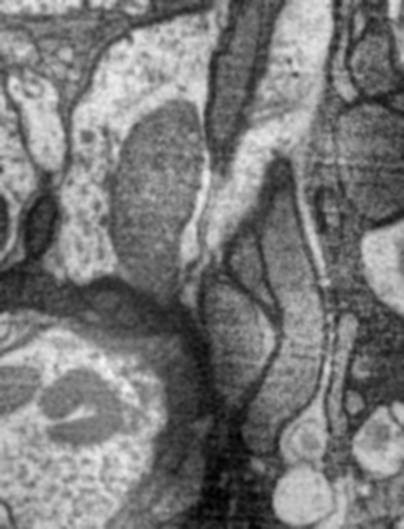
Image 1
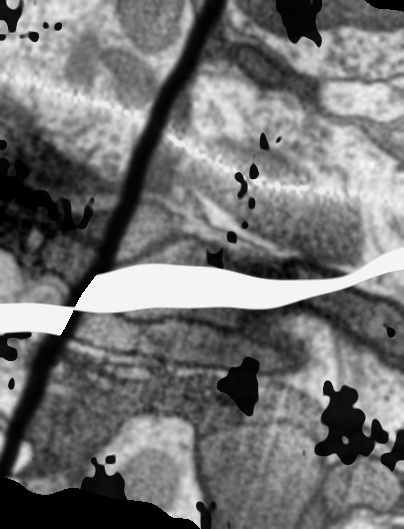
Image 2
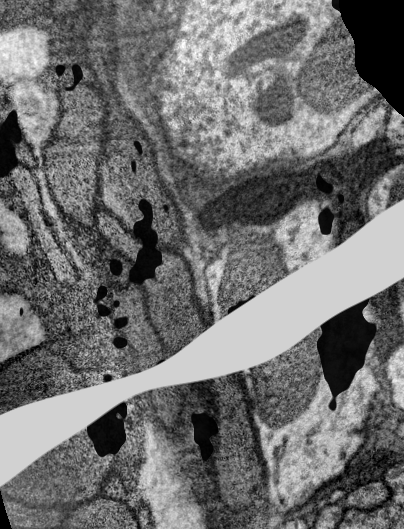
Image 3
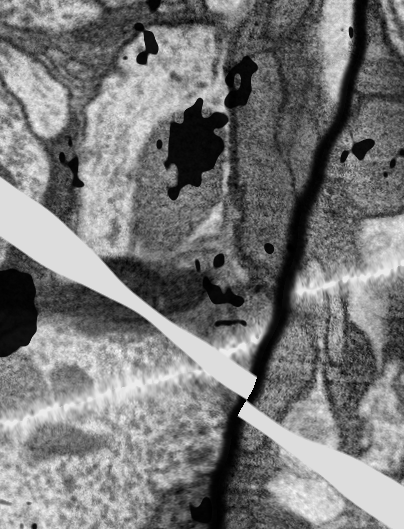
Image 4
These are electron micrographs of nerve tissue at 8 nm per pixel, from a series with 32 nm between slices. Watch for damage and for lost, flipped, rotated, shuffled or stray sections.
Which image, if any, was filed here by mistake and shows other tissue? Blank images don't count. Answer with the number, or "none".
none

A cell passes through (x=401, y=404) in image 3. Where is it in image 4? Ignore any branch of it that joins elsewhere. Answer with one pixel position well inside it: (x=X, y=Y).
(x=28, y=80)

